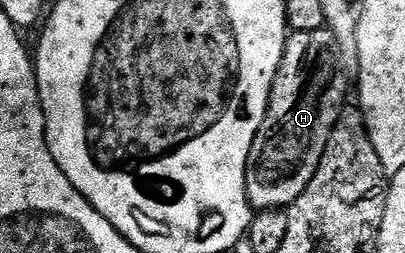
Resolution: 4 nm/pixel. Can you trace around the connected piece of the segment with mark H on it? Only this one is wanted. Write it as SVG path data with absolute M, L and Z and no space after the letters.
M324 28L288 33L265 118L257 128L247 161L245 188L252 211L282 210L305 192L317 164L321 164L333 124L348 101L347 81L349 75L343 70L333 32Z

